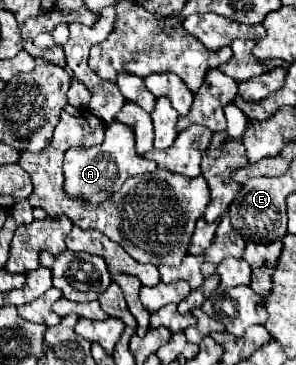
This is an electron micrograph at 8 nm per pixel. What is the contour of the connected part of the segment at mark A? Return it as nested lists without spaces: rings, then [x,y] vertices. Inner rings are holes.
[[[114,121],[106,127],[104,143],[92,149],[84,147],[72,147],[64,155],[64,189],[70,197],[80,197],[92,203],[102,203],[110,195],[106,191],[116,191],[122,187],[122,183],[132,175],[144,175],[152,173],[156,169],[154,161],[148,161],[146,157],[140,157],[134,149],[134,135],[130,127]]]

